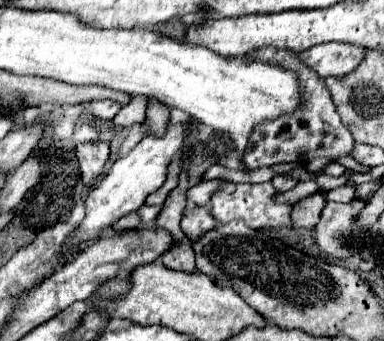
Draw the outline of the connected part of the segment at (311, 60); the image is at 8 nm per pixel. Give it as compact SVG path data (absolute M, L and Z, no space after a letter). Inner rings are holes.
M330 42L330 44L312 46L310 50L304 50L302 54L298 54L298 58L304 66L314 70L324 80L328 76L342 76L354 70L354 66L358 66L358 62L362 60L364 52L366 48L360 48L360 46Z

